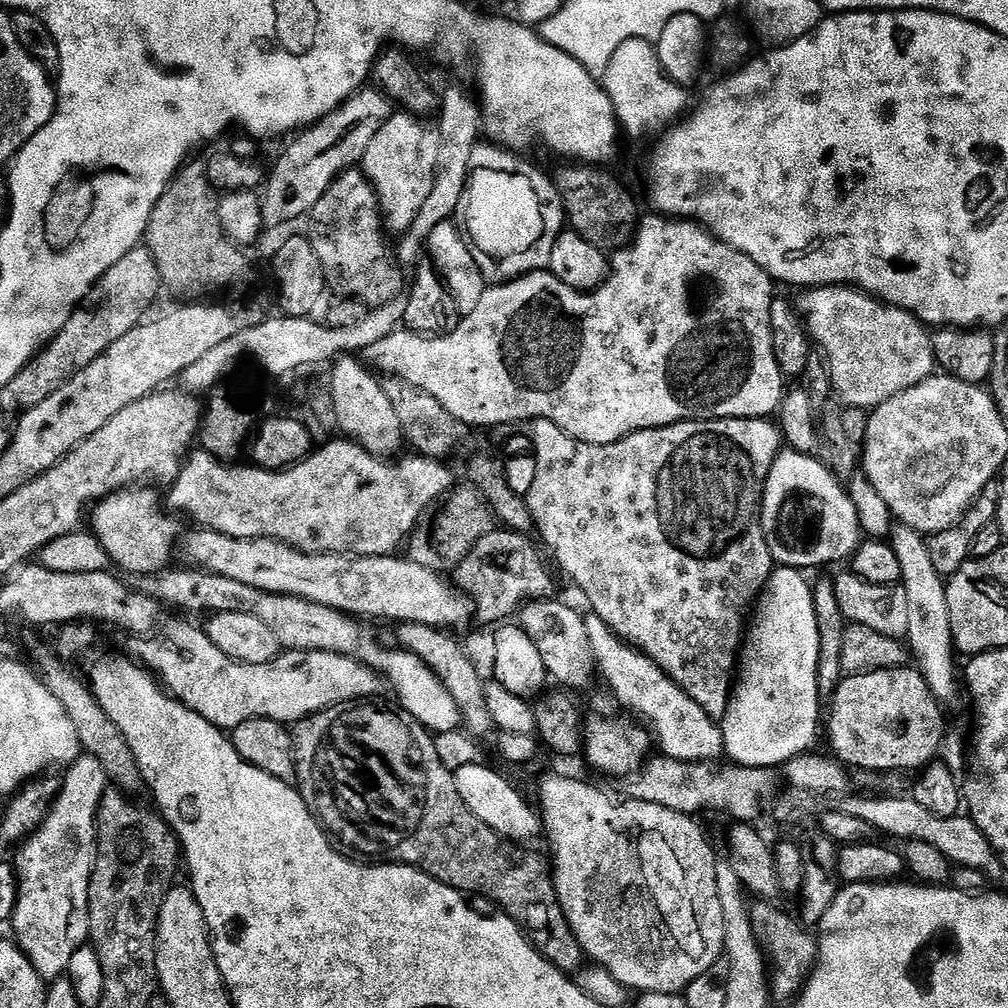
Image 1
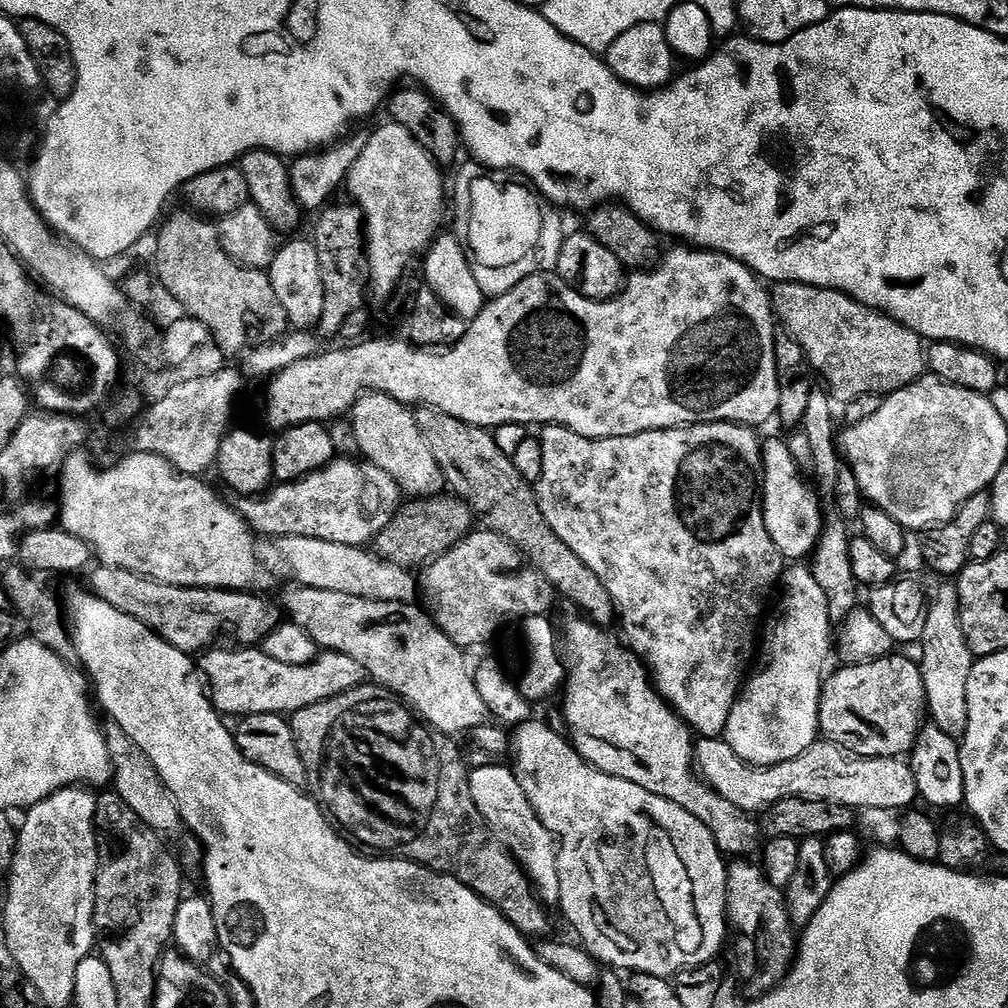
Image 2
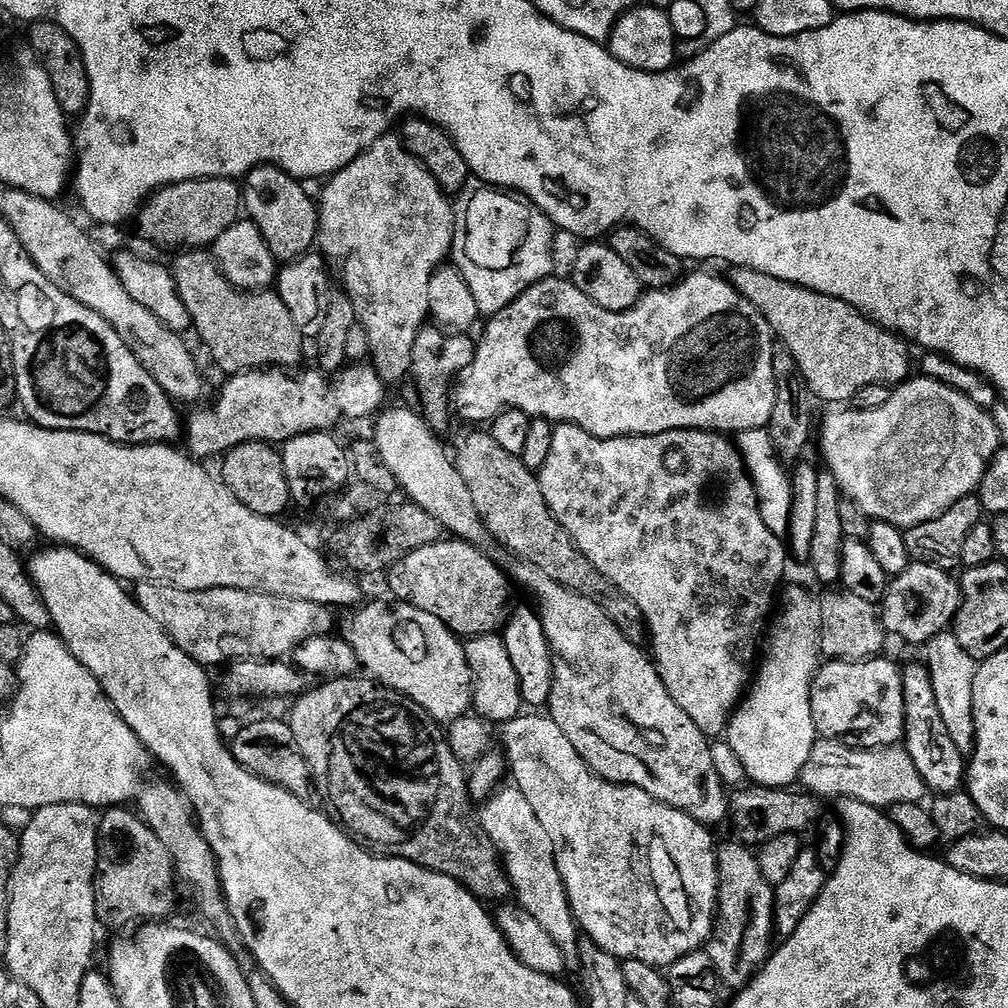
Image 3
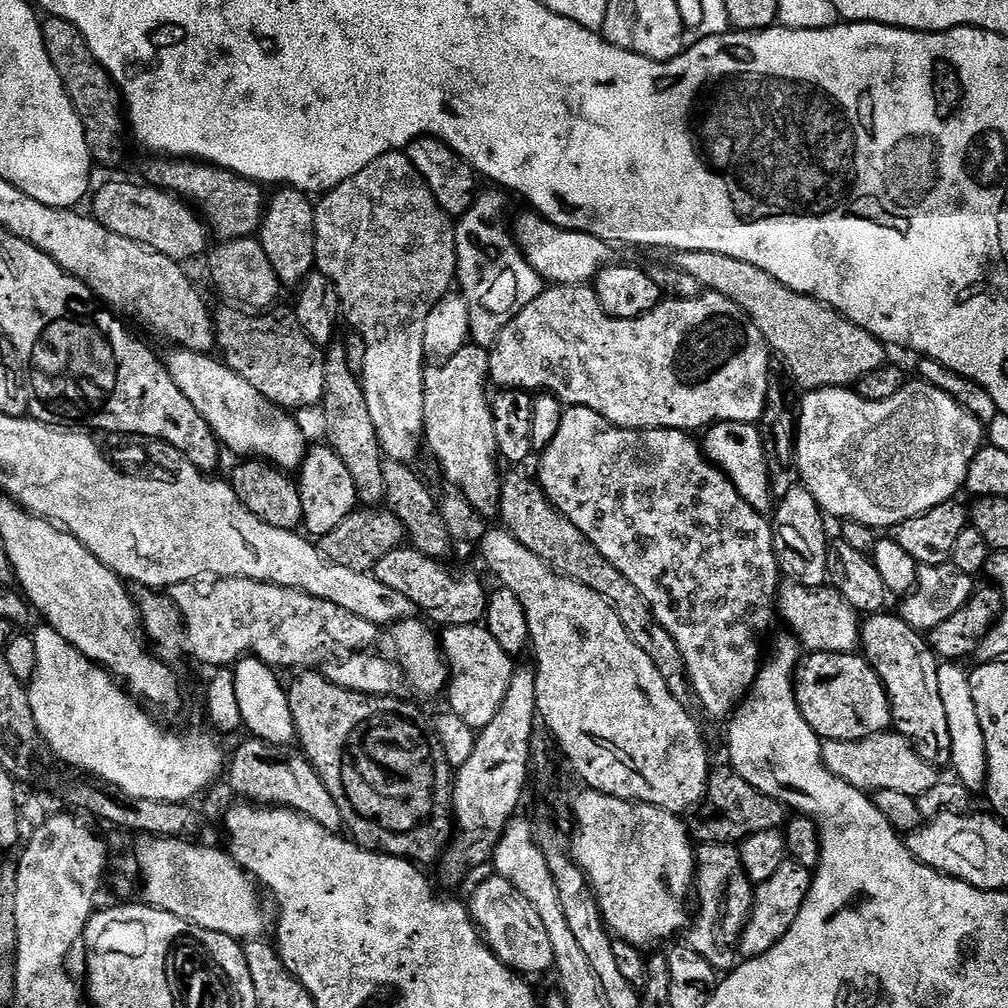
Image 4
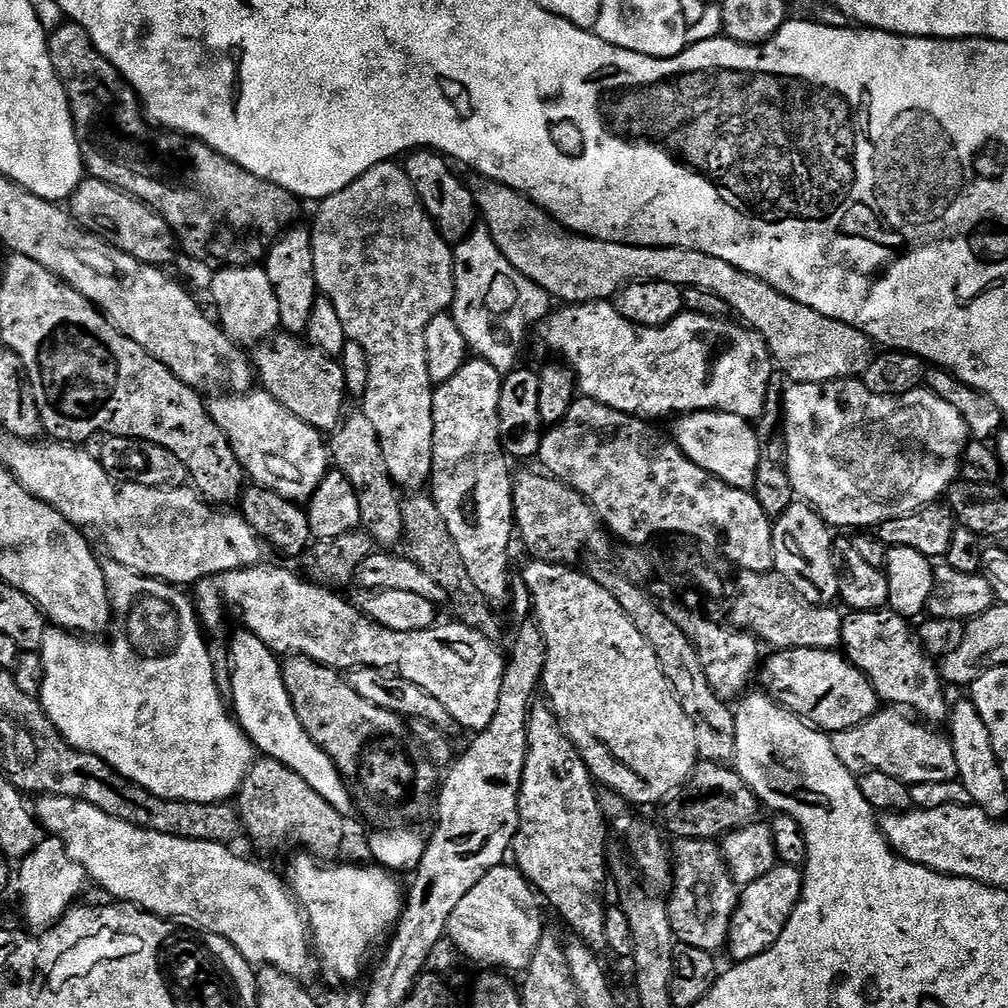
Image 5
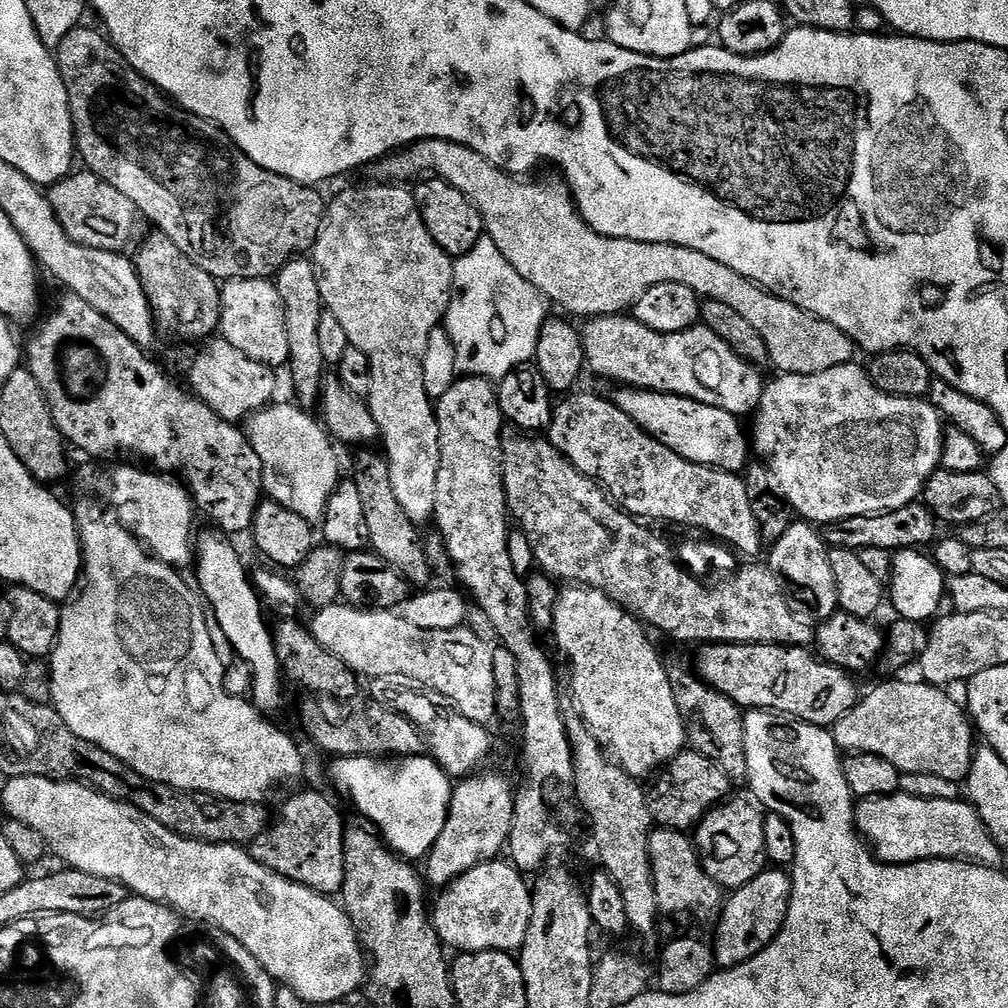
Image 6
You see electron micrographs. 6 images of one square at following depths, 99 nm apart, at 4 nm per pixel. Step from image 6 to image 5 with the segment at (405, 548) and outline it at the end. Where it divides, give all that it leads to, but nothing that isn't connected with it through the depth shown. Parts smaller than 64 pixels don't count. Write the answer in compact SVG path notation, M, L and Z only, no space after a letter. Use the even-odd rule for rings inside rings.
M362 410L356 412L349 411L347 415L340 421L340 427L330 436L330 460L334 465L335 471L346 474L346 478L350 478L350 486L354 486L354 494L358 494L358 510L360 511L360 522L363 531L369 532L372 535L373 541L381 549L392 550L395 549L395 544L399 545L404 538L404 526L402 524L402 492L401 489L394 482L394 478L390 474L390 466L386 466L386 454L382 454L382 442L378 438L378 430L374 430L374 422L370 422L370 418L366 418L366 414Z

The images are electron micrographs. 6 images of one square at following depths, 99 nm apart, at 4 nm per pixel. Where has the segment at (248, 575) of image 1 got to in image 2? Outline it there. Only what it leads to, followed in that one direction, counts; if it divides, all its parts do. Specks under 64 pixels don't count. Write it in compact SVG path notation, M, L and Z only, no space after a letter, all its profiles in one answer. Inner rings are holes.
M277 536L259 541L260 563L273 573L289 576L302 588L354 594L374 602L413 603L418 596L418 580L409 569L394 566L364 548L342 546L342 542L322 542L322 538Z

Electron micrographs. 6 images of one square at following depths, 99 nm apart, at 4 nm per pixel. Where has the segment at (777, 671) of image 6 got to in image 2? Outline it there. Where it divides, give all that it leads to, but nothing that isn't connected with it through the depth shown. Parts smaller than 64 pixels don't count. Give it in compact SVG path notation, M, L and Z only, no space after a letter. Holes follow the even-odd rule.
M889 654L880 660L865 664L849 664L837 667L832 677L823 681L820 689L820 730L819 735L829 744L835 744L842 752L856 758L873 756L903 757L911 753L916 745L920 729L926 720L926 690L922 682L920 665L908 656Z

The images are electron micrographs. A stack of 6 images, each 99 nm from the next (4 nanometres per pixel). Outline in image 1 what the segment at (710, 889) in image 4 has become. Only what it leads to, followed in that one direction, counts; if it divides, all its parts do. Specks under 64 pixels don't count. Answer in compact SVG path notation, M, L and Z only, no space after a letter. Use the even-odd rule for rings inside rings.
M756 902L751 905L754 934L766 957L770 973L770 987L777 1001L799 997L816 967L818 940L795 915L783 912L776 902ZM808 931L808 932L807 932ZM792 996L792 997L791 997Z

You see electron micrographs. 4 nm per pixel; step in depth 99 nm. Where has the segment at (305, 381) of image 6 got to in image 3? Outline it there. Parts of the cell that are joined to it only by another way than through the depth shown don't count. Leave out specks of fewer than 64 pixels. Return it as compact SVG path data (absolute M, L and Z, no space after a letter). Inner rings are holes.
M260 164L243 177L243 211L262 230L262 238L266 238L266 246L270 246L270 254L277 262L297 260L317 247L320 210L314 196L304 188L307 187L296 177L273 164Z

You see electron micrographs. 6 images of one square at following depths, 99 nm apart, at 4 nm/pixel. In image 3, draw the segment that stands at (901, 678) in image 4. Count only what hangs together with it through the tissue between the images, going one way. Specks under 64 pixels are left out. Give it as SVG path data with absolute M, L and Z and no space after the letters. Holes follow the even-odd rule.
M923 663L904 664L904 739L902 747L910 754L910 762L914 762L918 774L922 774L922 782L929 793L945 796L951 792L961 791L966 780L965 753L954 746L950 734L946 734L946 722L942 722L942 713L938 710L938 702L934 702L934 690L930 682L930 674Z

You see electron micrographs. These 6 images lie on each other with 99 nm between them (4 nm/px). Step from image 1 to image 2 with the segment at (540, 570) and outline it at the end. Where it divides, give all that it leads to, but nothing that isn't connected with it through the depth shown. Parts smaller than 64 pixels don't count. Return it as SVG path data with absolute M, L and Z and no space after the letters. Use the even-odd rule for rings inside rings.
M473 530L458 546L439 556L423 569L422 596L428 599L426 605L430 617L460 649L470 650L487 640L492 640L507 624L523 622L529 616L547 617L546 614L558 601L558 593L545 576L529 564L521 552L506 538L487 530Z

